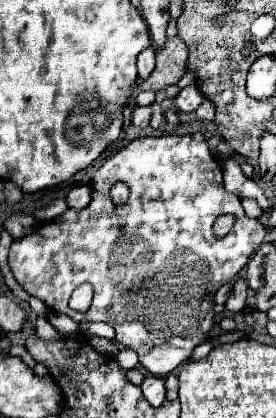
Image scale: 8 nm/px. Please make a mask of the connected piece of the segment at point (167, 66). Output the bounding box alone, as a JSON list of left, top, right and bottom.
[141,36,187,92]

